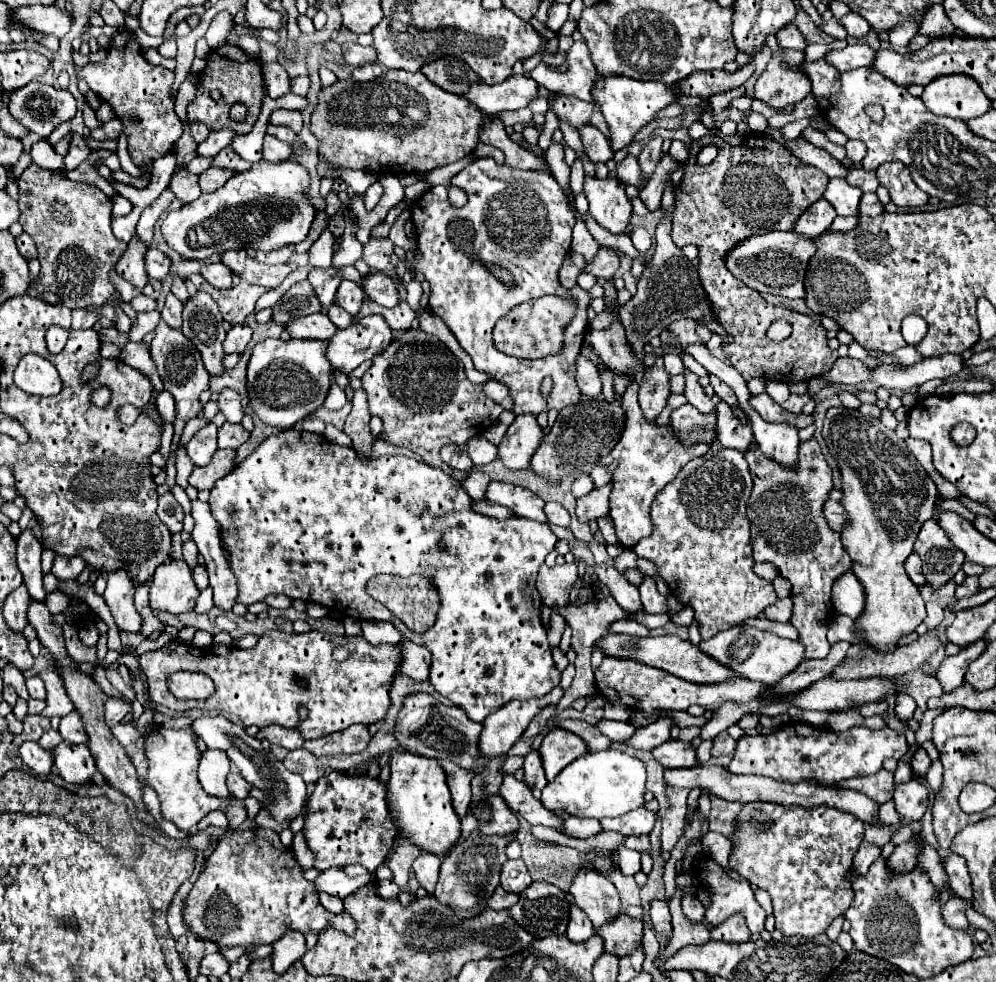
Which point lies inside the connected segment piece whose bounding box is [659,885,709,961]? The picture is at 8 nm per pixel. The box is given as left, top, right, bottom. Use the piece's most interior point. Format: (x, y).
(685, 932)

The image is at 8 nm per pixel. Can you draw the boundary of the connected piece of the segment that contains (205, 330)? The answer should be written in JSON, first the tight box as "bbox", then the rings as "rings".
{"bbox":[181,291,225,377],"rings":[[[197,291],[197,295],[183,305],[181,331],[199,349],[205,369],[213,377],[223,375],[223,371],[225,371],[225,367],[223,367],[223,357],[225,357],[223,317],[221,317],[215,301],[207,293]]]}

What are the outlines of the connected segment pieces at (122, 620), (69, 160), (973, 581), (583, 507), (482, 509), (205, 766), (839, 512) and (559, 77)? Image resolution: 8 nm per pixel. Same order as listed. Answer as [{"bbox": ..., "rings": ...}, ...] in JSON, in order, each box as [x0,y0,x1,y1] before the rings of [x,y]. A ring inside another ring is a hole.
[{"bbox":[103,569,141,633],"rings":[[[123,569],[107,575],[107,589],[103,597],[119,631],[137,633],[141,629],[141,619],[133,605],[133,593],[135,587],[131,585],[131,579],[127,577],[127,573],[123,573]]]},{"bbox":[65,133,93,173],"rings":[[[73,133],[73,139],[71,139],[71,151],[67,153],[65,157],[65,173],[79,167],[79,163],[87,161],[89,155],[93,153],[93,149],[87,145],[87,141],[79,135],[79,133]]]},{"bbox":[955,577,979,599],"rings":[[[967,577],[967,579],[957,587],[955,597],[957,597],[957,599],[963,599],[963,597],[971,597],[971,595],[975,595],[975,593],[979,593],[979,579],[977,579],[977,577]]]},{"bbox":[577,483,611,523],"rings":[[[611,483],[593,489],[585,497],[577,499],[577,519],[581,523],[589,523],[593,519],[605,517],[609,513],[609,493],[611,493]]]},{"bbox":[473,499,515,519],"rings":[[[487,499],[475,501],[475,503],[473,503],[473,509],[475,509],[477,513],[483,513],[483,515],[495,517],[495,519],[507,519],[507,517],[513,517],[513,515],[515,515],[511,509],[501,507],[501,505],[497,505],[497,503],[491,503],[491,501],[487,501]]]},{"bbox":[199,749,229,797],"rings":[[[207,749],[199,763],[199,781],[203,789],[215,797],[227,797],[229,789],[225,785],[225,779],[229,775],[229,757],[223,751]]]},{"bbox":[823,501,847,533],"rings":[[[827,501],[823,513],[825,513],[825,519],[831,525],[831,529],[841,533],[843,525],[847,525],[847,511],[843,509],[843,505],[839,501]]]},{"bbox":[531,41,601,101],"rings":[[[575,41],[573,45],[575,47],[571,47],[567,53],[567,63],[569,63],[567,73],[551,71],[547,65],[541,63],[531,71],[531,77],[553,93],[573,95],[583,101],[593,101],[591,89],[595,87],[595,81],[601,75],[597,73],[591,57],[589,57],[589,49],[587,49],[585,41]]]}]

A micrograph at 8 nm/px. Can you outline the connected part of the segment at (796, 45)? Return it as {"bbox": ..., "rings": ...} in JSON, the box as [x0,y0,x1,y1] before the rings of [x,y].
{"bbox":[775,23,807,51],"rings":[[[787,23],[783,29],[779,29],[775,33],[775,37],[777,37],[777,41],[779,41],[779,45],[783,49],[799,49],[799,51],[805,51],[805,47],[807,47],[805,37],[799,33],[799,29],[793,23]]]}

